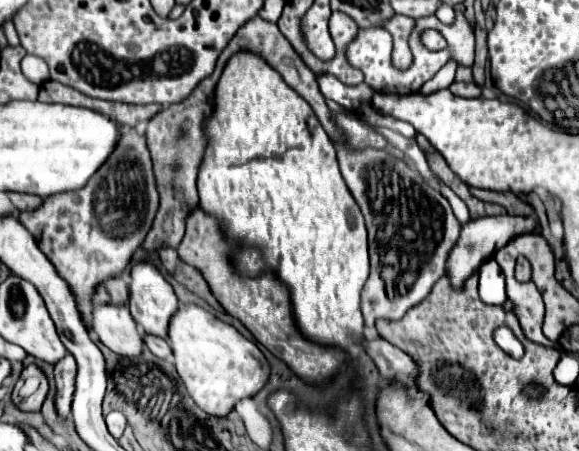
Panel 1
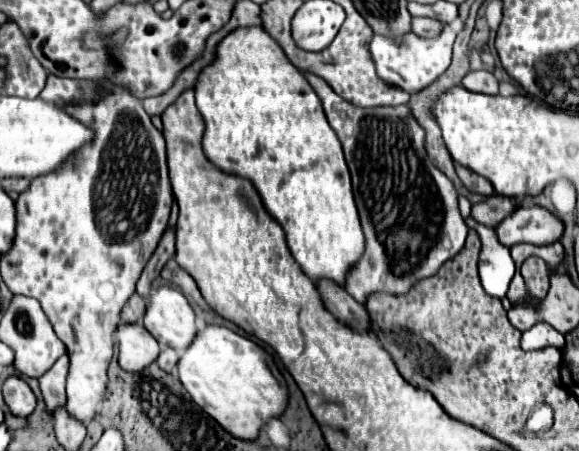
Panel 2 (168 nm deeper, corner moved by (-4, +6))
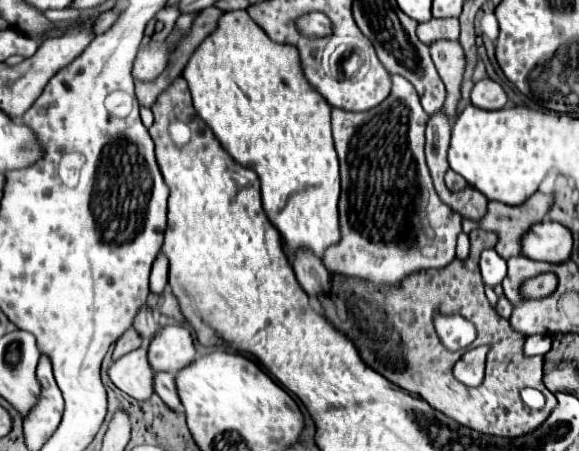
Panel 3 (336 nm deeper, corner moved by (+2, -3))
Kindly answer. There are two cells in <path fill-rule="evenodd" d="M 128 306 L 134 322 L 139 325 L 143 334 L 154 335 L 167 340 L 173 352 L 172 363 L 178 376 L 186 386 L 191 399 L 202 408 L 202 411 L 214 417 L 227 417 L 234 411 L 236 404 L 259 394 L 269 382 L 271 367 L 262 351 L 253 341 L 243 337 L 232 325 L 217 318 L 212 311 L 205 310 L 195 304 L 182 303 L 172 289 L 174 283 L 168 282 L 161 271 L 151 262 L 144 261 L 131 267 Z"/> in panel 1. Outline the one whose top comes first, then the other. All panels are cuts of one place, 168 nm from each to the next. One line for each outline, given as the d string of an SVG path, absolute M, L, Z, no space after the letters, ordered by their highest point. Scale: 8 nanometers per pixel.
M148 260L134 263L131 268L130 279L132 282L129 284L128 306L134 322L139 325L143 334L154 335L167 340L170 320L182 306L181 297L180 302L178 302L178 297L172 289L172 285L175 287L174 283L168 282L162 276L161 271Z
M182 303L178 312L175 312L170 320L167 343L172 348L172 363L191 399L202 411L214 417L227 417L234 411L236 404L259 394L269 382L271 367L259 347L243 337L235 327L217 318L212 311L195 304Z

